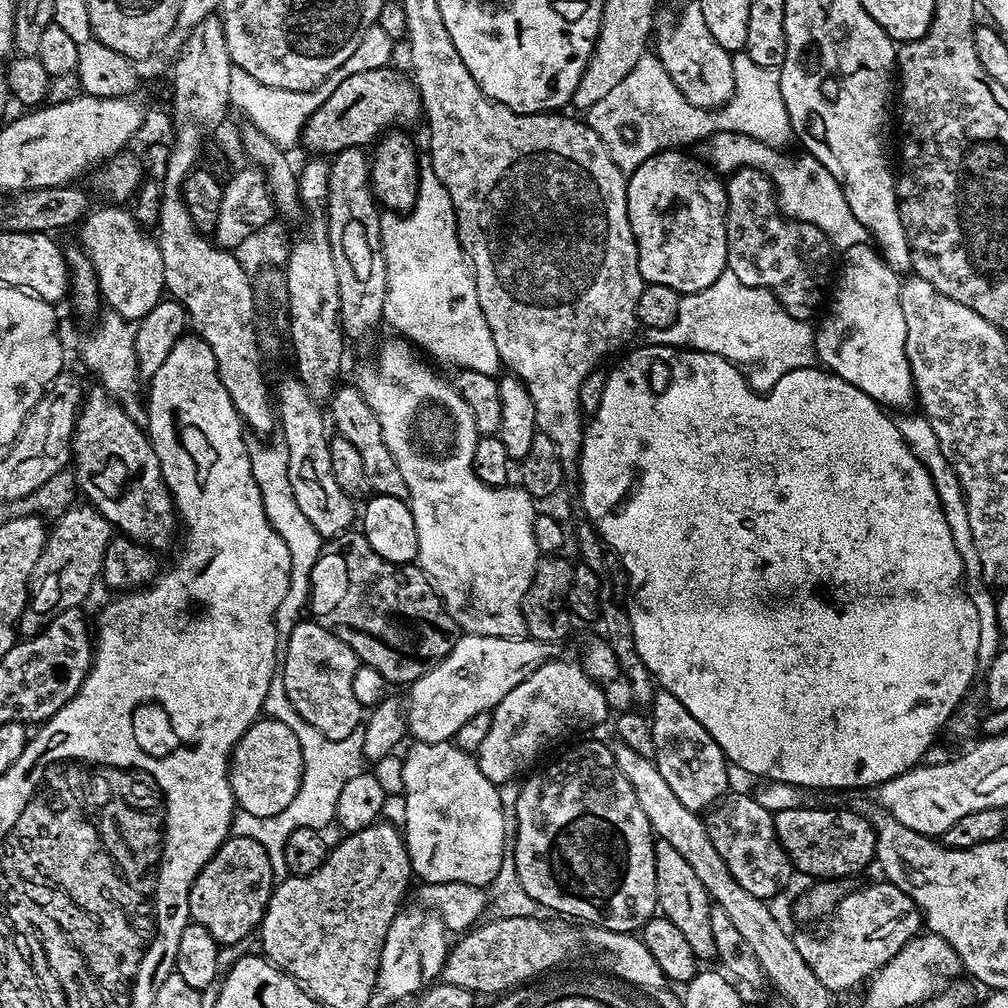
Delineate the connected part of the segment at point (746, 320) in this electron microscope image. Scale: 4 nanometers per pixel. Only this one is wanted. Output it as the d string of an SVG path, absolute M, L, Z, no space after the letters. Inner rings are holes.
M727 270L710 286L706 286L706 290L681 295L678 318L674 318L674 322L665 328L647 329L646 336L648 344L667 344L670 348L718 354L737 366L743 366L749 386L761 394L767 394L779 382L782 374L790 374L799 368L811 368L817 363L813 325L806 320L794 319L776 301L771 290L746 286Z

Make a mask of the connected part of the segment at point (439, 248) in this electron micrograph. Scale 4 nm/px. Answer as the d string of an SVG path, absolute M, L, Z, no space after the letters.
M421 167L420 193L416 196L413 208L407 214L385 211L381 215L380 222L381 246L388 271L388 296L384 306L383 323L397 328L400 331L397 333L401 337L407 338L421 349L424 347L436 359L453 364L453 369L474 370L478 374L499 377L502 365L498 346L494 346L486 314L482 314L482 306L478 302L476 277L456 233L456 211L446 186L442 186L438 174L434 174L432 167Z

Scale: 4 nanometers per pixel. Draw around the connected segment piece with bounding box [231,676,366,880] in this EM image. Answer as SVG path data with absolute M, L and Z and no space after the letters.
M277 676L272 680L270 690L263 700L263 713L271 720L283 722L293 730L298 746L302 749L303 778L298 794L294 796L290 806L286 806L282 813L270 818L259 818L258 815L238 810L232 818L231 835L252 838L262 844L270 858L271 870L275 879L286 877L288 867L285 862L285 844L290 834L298 829L314 829L323 831L324 827L332 824L336 819L337 802L342 787L358 774L364 771L366 761L364 758L365 730L358 727L350 737L344 739L328 739L319 734L314 726L308 722L291 705L286 698L283 677Z

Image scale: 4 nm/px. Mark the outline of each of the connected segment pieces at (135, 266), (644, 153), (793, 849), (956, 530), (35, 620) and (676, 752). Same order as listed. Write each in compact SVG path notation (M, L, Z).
M127 207L100 208L79 225L79 243L92 260L103 303L122 318L139 322L165 295L160 245L136 221Z
M741 50L732 53L732 65L734 66L734 90L732 96L721 108L706 109L694 106L686 100L682 90L674 86L674 78L666 74L662 66L659 55L646 54L638 58L638 66L606 94L606 98L601 98L599 102L594 102L594 106L587 109L586 122L602 138L614 166L625 174L631 174L646 162L646 158L656 155L657 152L667 152L669 150L680 150L689 144L695 146L706 137L712 136L716 132L737 132L746 134L750 138L758 138L758 142L766 142L766 146L783 149L784 143L793 139L792 123L786 114L786 102L782 102L782 86L780 85L780 70L770 66L758 66L758 62L751 60L747 52Z
M813 806L811 808L795 808L794 810L782 810L781 812L773 815L772 821L774 822L774 830L778 834L781 846L786 850L788 860L793 866L793 869L797 873L805 872L808 876L816 876L812 878L819 878L821 881L828 882L833 878L844 878L840 876L852 876L855 872L860 872L869 863L870 865L876 858L876 832L872 828L872 823L867 818L867 815L861 814L859 816L856 812L835 812L832 808L819 808L819 806Z
M923 414L899 417L896 420L896 425L906 446L910 446L910 450L918 458L918 462L922 462L922 466L926 466L926 470L934 482L934 490L938 494L940 505L946 514L946 522L950 526L950 534L954 538L954 546L958 546L958 554L964 563L965 577L969 581L980 580L982 575L978 547L975 545L973 531L970 528L970 513L967 510L967 499L964 497L962 482L958 480L954 467L950 466L946 455L942 454L942 447L938 444L938 437L934 434L933 427L930 426L930 422Z
M88 502L84 504L82 508L69 507L68 511L60 513L53 523L57 524L51 525L48 540L44 544L42 554L38 558L38 566L32 575L28 607L25 608L18 625L21 637L27 638L36 635L37 632L43 632L53 620L58 618L58 614L62 614L67 608L80 608L83 600L91 594L96 580L98 584L98 577L104 567L106 546L113 538L114 529L112 523L95 506Z
M657 691L651 700L650 710L658 774L666 778L670 790L674 790L678 802L682 802L686 810L697 814L707 813L715 808L729 791L729 760L724 757L724 752L718 742L714 742L706 726L702 726L702 722L698 722L698 718L694 718L694 714L690 714L690 710L686 710L686 706L682 706L682 702L674 698L674 694Z

